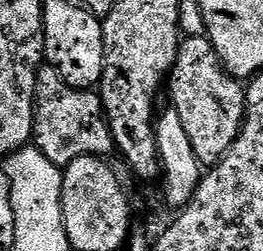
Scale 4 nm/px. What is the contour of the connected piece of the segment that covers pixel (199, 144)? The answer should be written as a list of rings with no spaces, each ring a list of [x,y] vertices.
[[[184,36],[179,42],[175,66],[169,74],[169,89],[171,85],[170,108],[177,111],[181,119],[181,127],[189,135],[189,143],[193,143],[193,151],[197,155],[200,165],[214,167],[229,151],[229,147],[239,138],[243,130],[243,117],[247,113],[247,91],[242,80],[236,79],[227,72],[220,61],[217,51],[213,47],[211,38]]]

